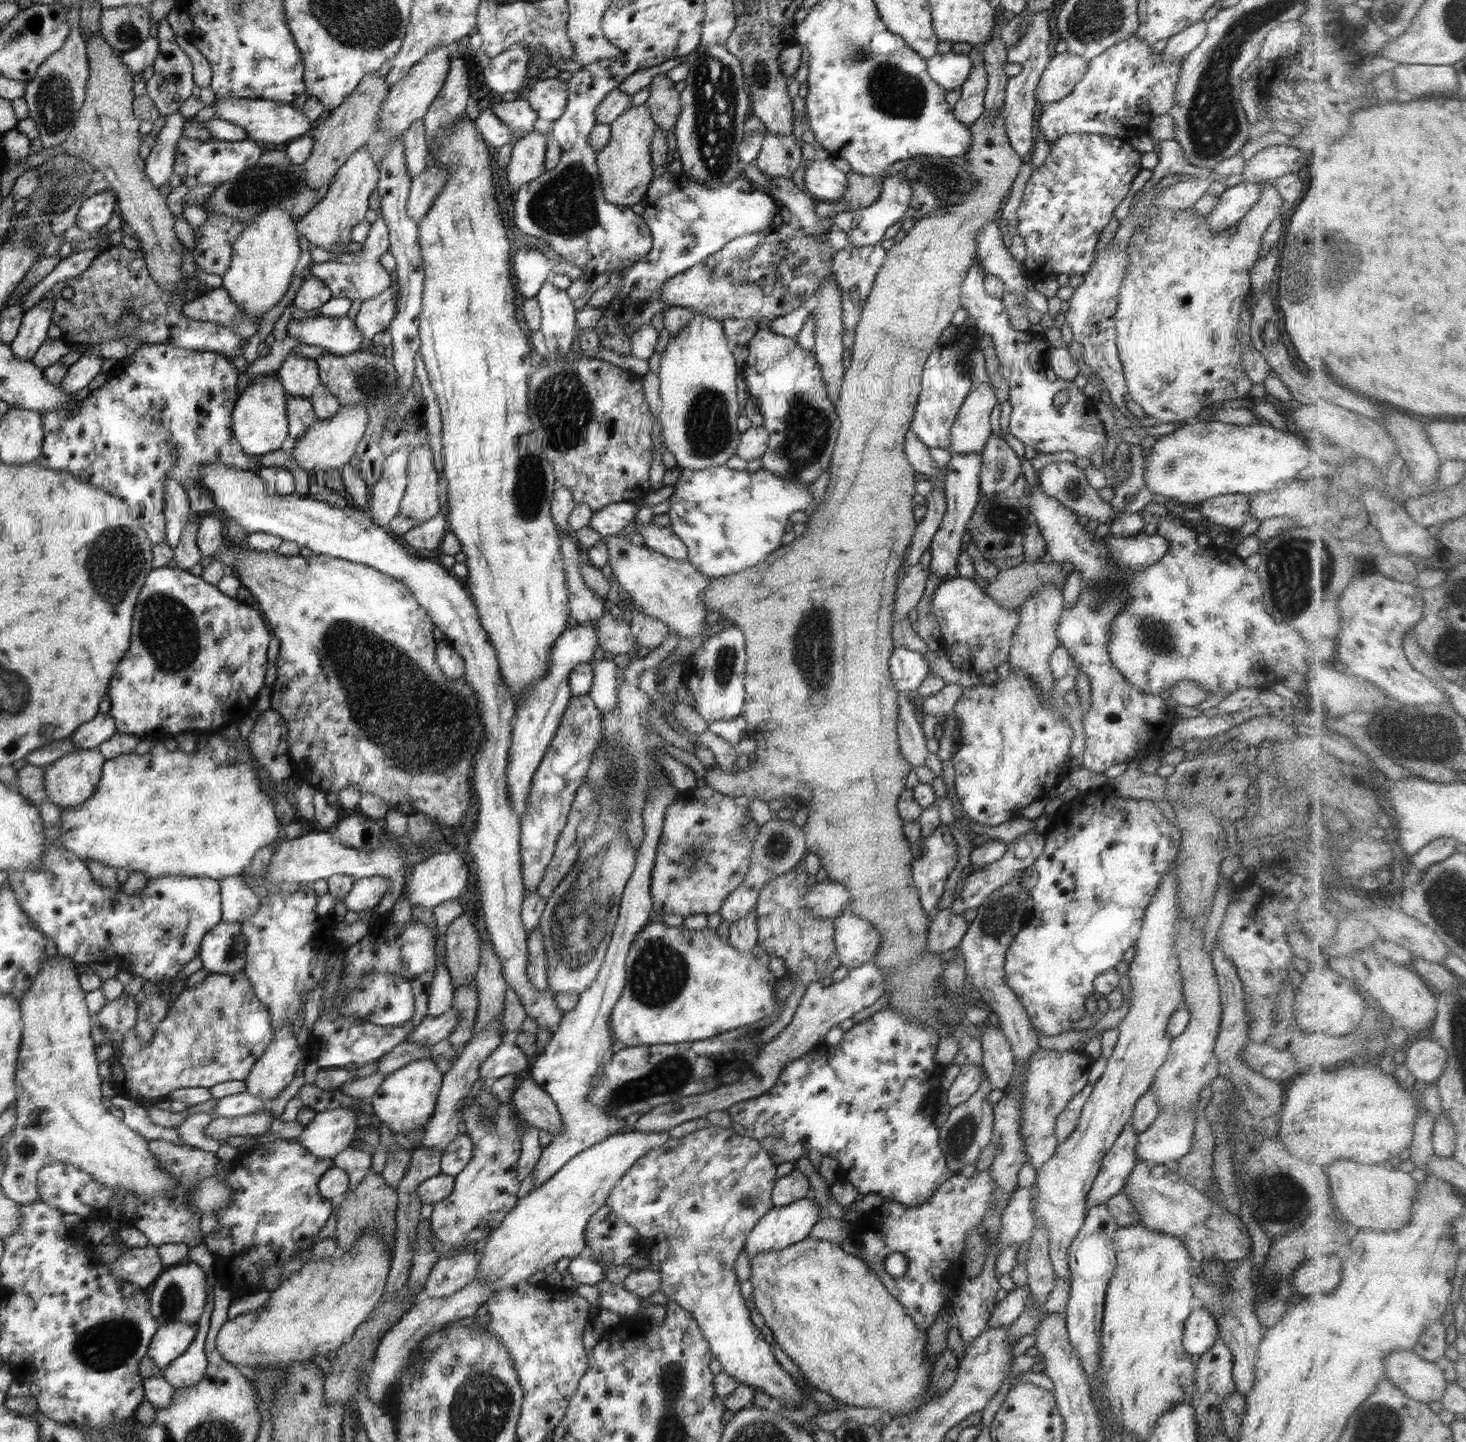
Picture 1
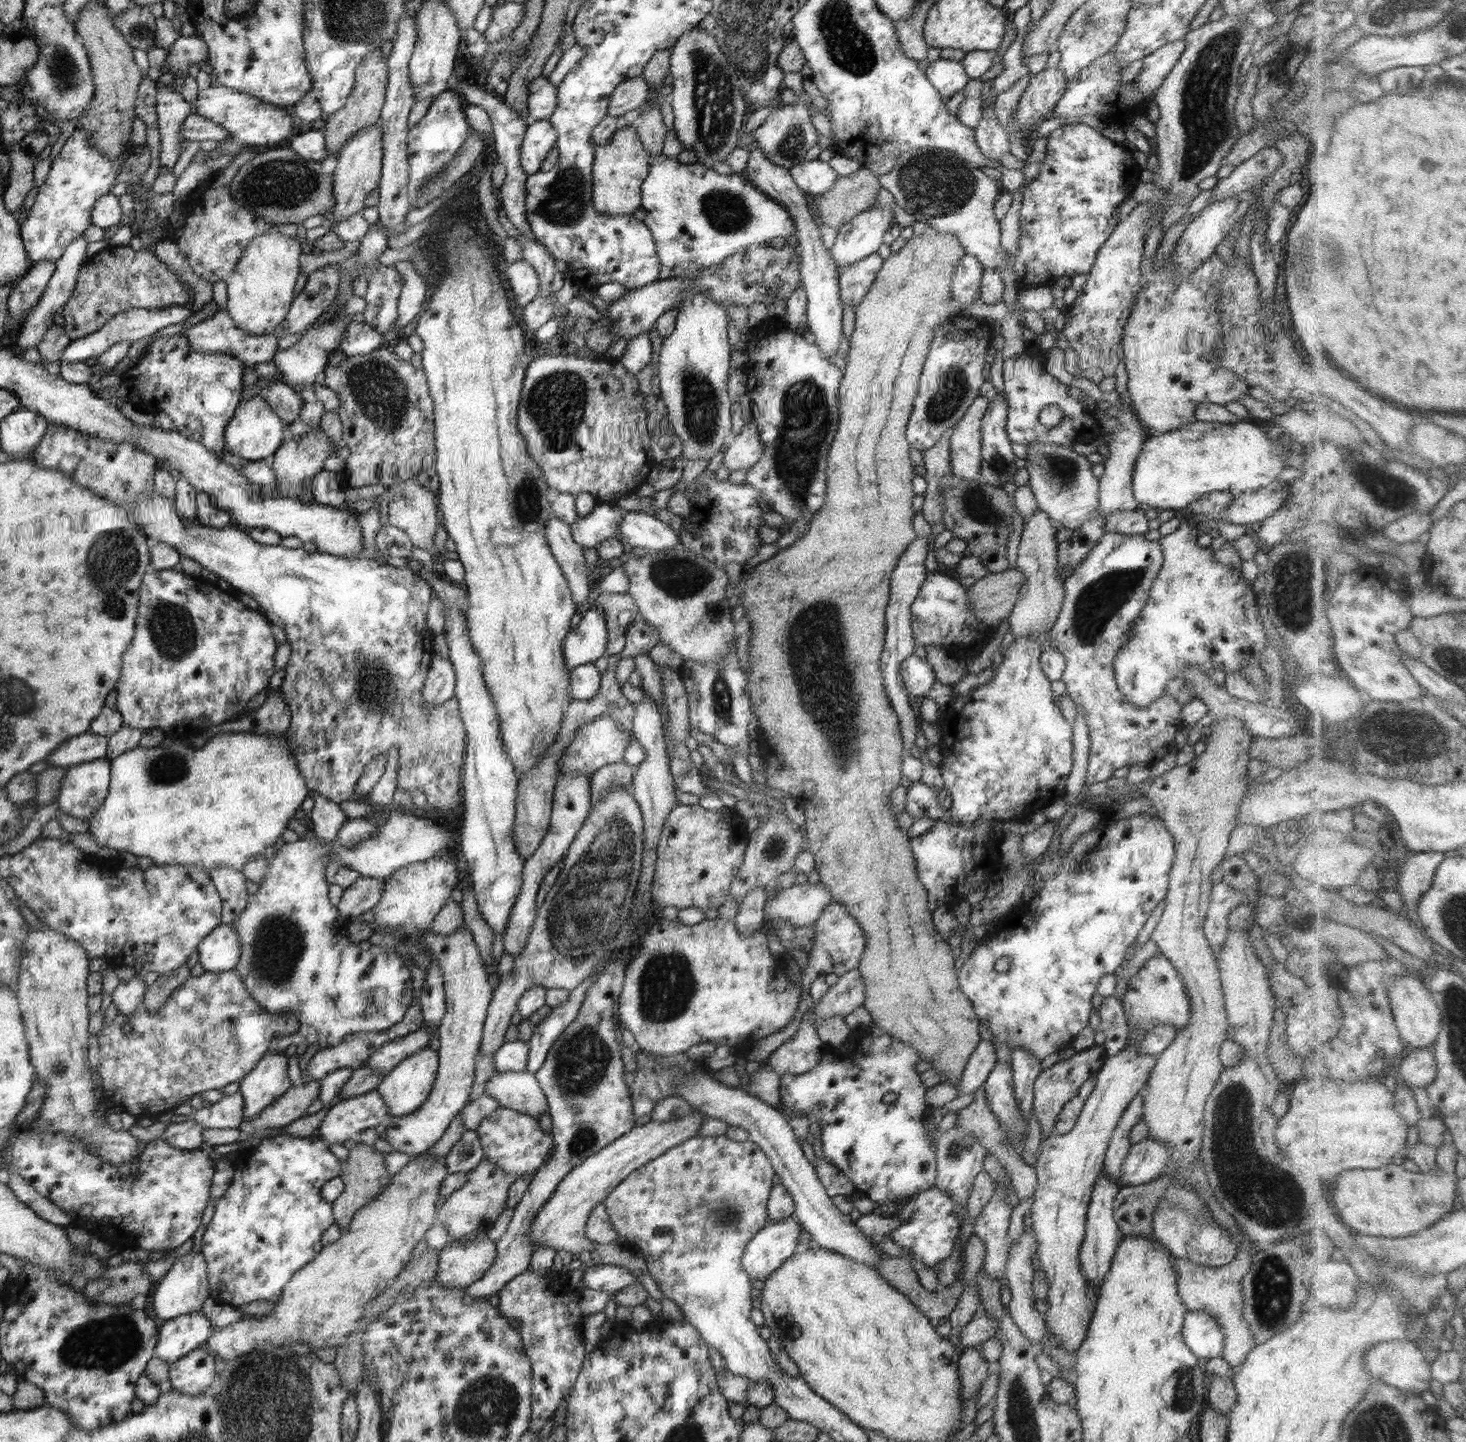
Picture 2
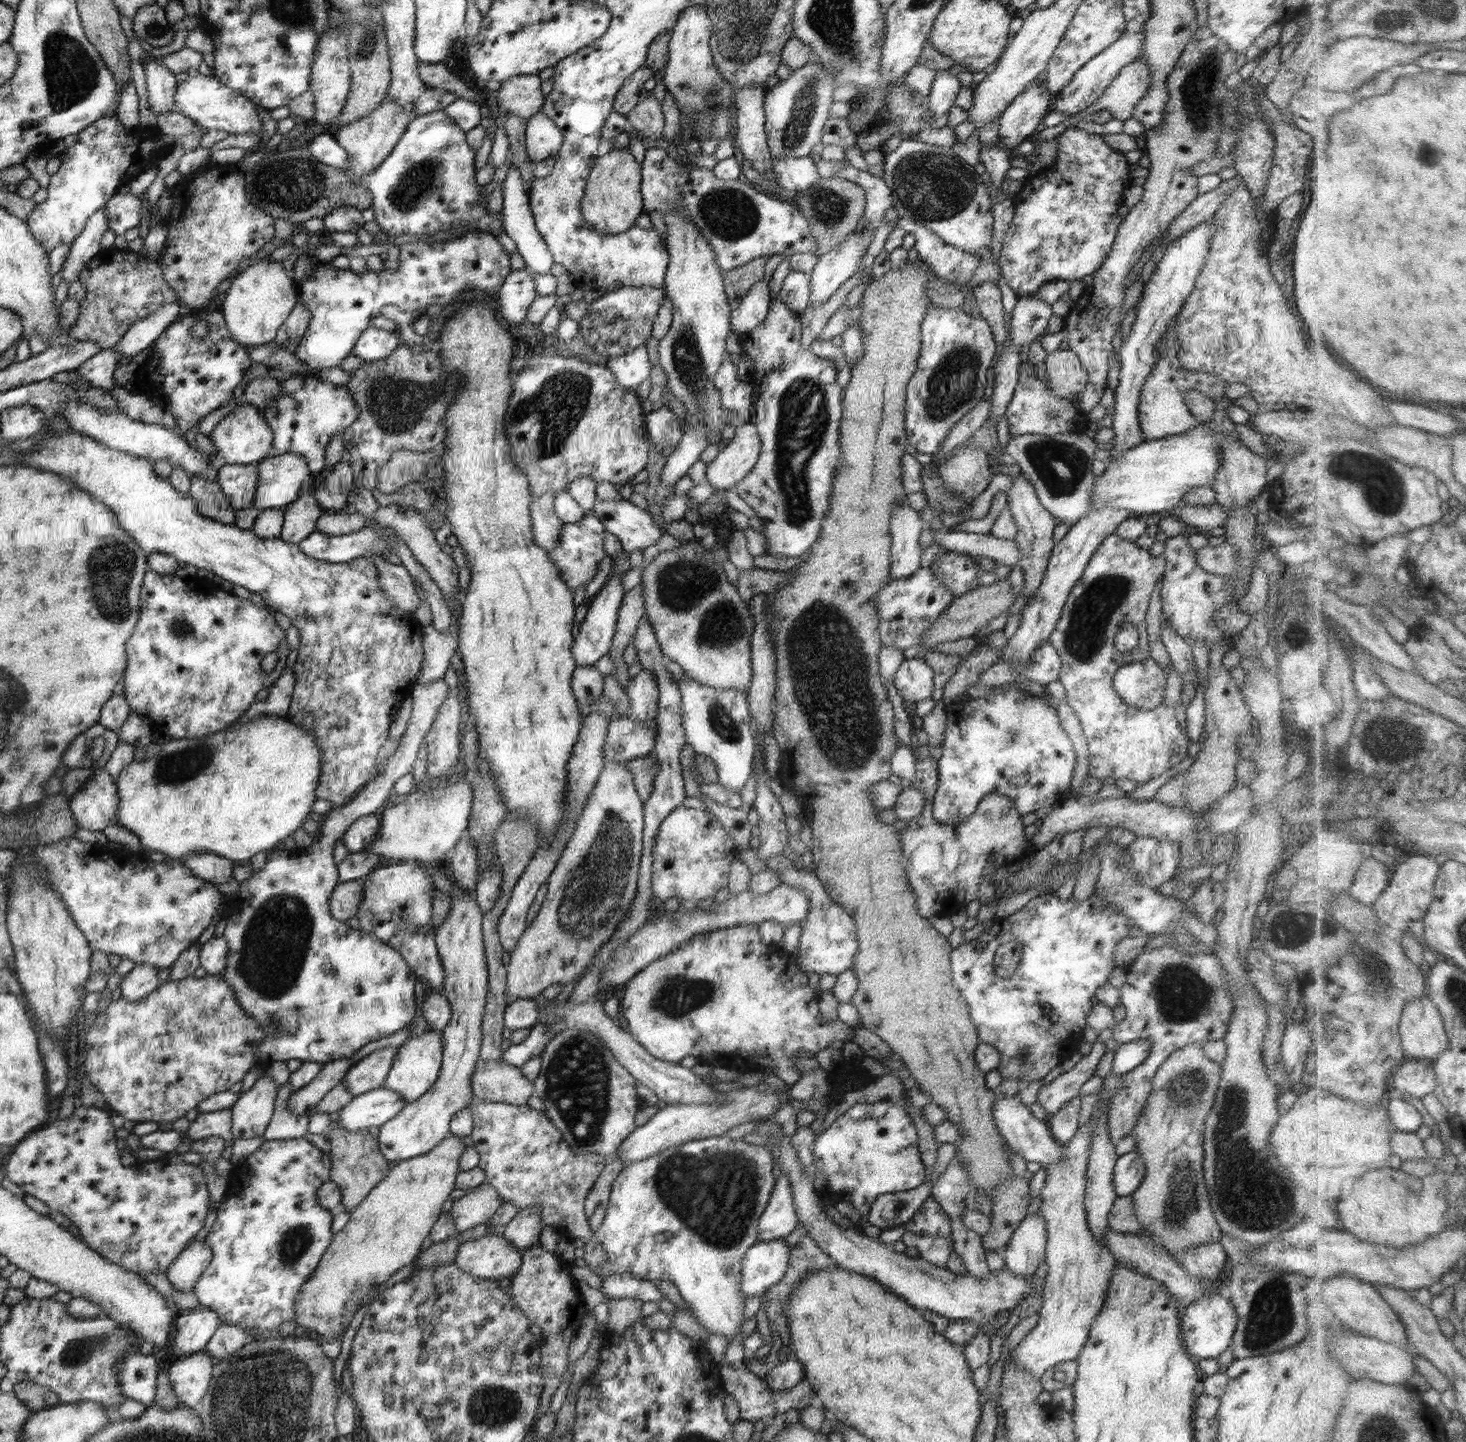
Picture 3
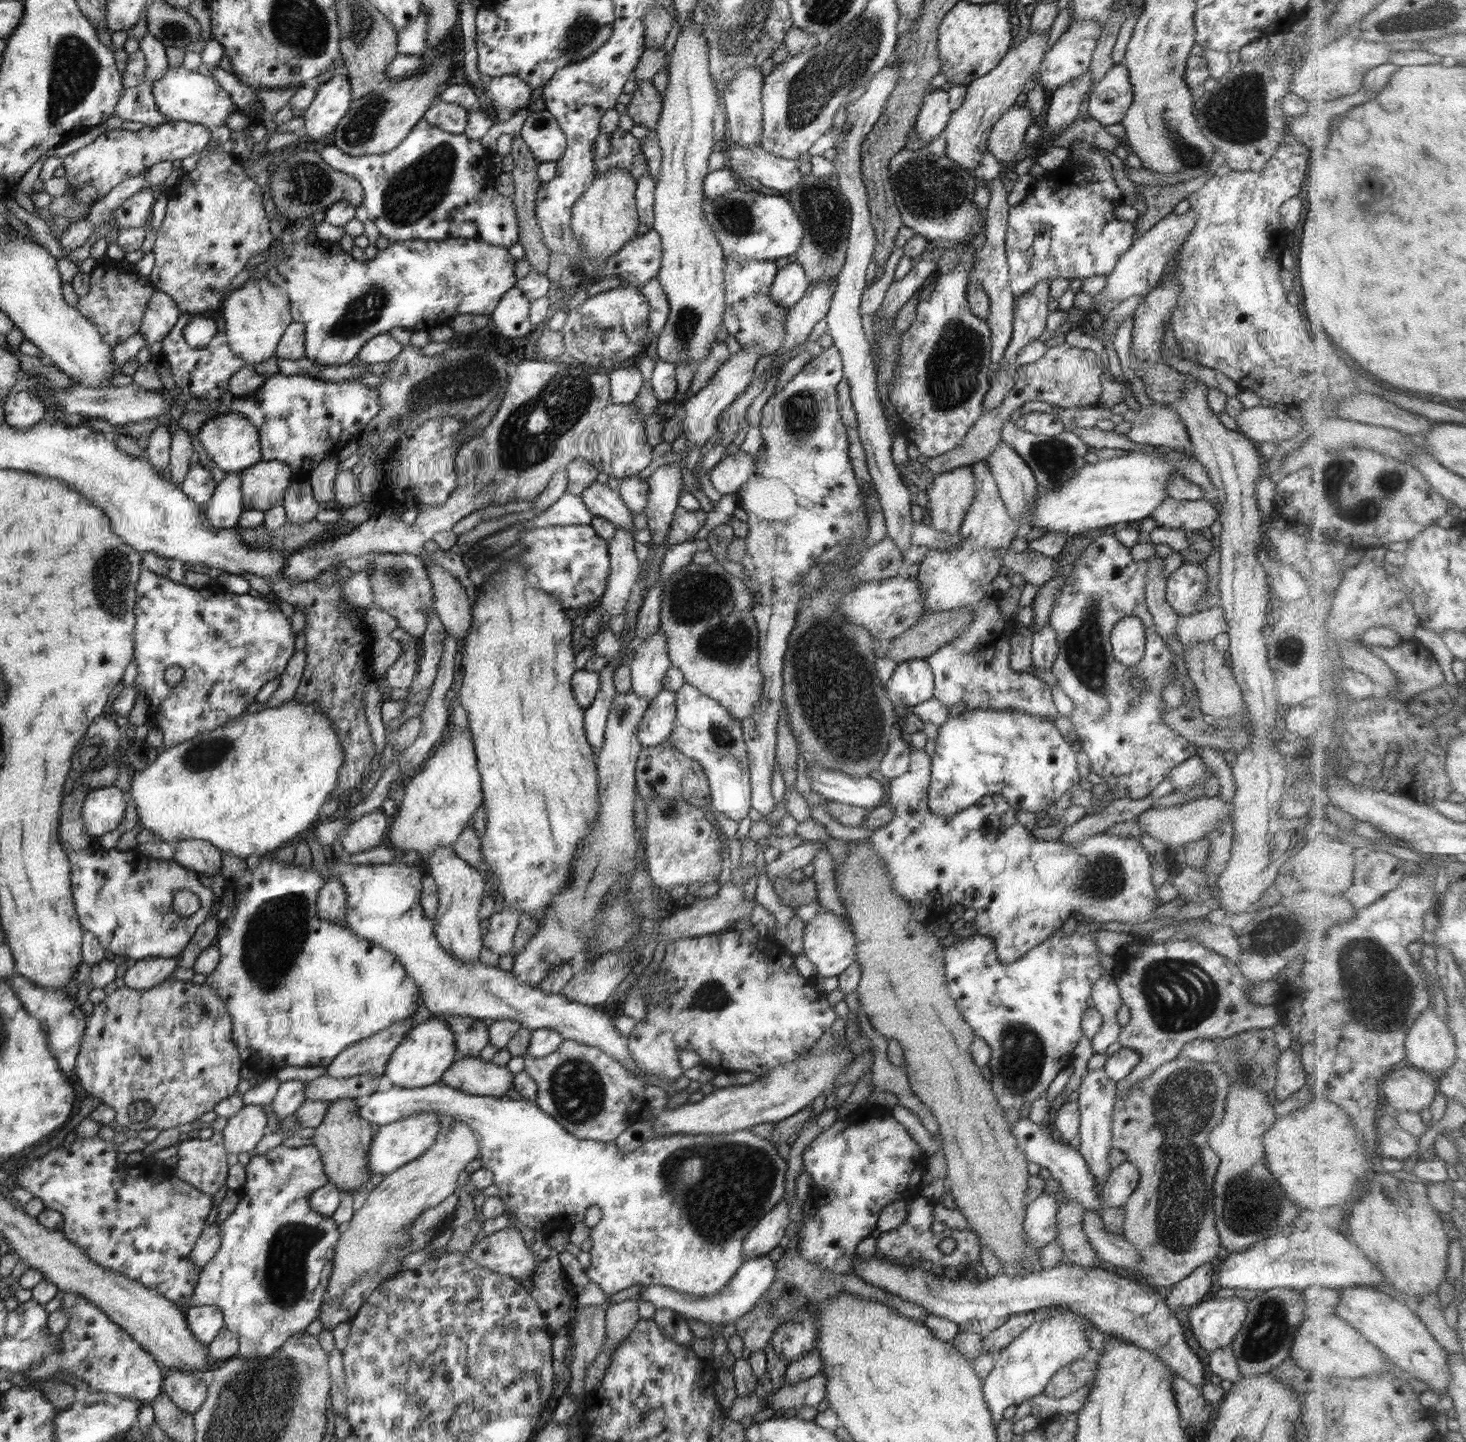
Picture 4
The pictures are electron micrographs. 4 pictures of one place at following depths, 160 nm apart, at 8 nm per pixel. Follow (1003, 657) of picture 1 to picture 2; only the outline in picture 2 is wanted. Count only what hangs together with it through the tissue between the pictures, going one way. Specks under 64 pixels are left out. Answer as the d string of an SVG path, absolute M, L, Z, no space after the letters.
M930 571L921 584L918 596L911 604L911 625L915 641L918 645L928 644L943 649L952 650L953 646L960 648L960 641L966 650L974 650L976 641L985 646L991 633L997 631L999 624L994 626L978 623L975 612L969 607L968 588L960 583L960 578L949 577Z

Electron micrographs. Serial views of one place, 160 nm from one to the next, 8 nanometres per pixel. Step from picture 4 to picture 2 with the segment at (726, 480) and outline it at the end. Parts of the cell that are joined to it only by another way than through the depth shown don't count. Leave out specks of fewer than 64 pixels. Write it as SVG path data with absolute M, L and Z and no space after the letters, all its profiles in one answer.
M751 421L746 423L742 432L736 436L734 443L723 453L723 464L729 470L744 470L754 466L764 453L764 446L760 439L758 427Z

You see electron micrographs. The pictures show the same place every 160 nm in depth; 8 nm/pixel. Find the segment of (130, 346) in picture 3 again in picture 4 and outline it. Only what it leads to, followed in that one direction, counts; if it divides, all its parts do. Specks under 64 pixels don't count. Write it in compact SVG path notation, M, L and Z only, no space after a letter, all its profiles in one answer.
M158 290L148 302L148 308L145 309L144 318L137 332L143 334L145 342L149 345L160 342L173 330L181 313L174 299L169 294Z

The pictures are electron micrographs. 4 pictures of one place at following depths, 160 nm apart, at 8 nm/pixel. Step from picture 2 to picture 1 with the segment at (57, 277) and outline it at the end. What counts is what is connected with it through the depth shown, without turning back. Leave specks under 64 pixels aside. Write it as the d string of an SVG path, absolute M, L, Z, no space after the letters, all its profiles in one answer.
M51 294L44 295L39 303L23 314L18 334L9 343L18 359L33 360L39 348L45 344L54 305Z

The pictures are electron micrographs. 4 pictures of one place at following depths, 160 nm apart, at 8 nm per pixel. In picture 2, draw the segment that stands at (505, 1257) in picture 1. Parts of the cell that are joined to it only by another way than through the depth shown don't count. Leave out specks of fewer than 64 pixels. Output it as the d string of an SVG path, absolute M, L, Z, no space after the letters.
M695 1111L693 1114L683 1115L672 1122L650 1121L642 1126L636 1126L626 1132L621 1138L611 1142L608 1146L591 1154L584 1162L572 1168L560 1181L558 1188L546 1201L546 1204L536 1213L530 1223L529 1241L536 1251L541 1246L549 1246L557 1251L581 1253L584 1256L590 1254L597 1243L592 1242L586 1235L586 1223L597 1204L614 1190L618 1183L622 1182L631 1172L644 1166L647 1162L662 1156L667 1150L674 1148L686 1139L696 1138L700 1132L700 1126L704 1114Z

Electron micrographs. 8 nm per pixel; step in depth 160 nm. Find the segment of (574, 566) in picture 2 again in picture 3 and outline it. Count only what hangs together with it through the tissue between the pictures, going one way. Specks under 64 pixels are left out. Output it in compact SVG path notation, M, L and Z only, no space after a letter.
M547 492L533 499L530 504L530 520L533 524L535 543L550 551L559 545L563 523L554 514L554 492Z

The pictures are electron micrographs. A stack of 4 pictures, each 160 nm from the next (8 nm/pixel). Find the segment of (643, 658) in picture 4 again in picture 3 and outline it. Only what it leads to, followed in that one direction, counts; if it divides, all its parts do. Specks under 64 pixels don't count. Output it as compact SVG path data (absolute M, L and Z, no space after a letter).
M642 669L625 686L630 703L630 716L635 720L641 720L642 722L655 720L659 701L656 679L651 670Z

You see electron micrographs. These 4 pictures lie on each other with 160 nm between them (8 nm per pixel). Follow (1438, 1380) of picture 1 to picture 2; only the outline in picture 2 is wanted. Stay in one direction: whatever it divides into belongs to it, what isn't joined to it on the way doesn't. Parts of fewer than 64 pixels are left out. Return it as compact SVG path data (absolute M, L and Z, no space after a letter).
M1410 1340L1385 1341L1370 1350L1366 1355L1366 1366L1370 1374L1382 1378L1384 1382L1398 1387L1400 1390L1422 1395L1426 1390L1432 1388L1434 1372L1432 1372L1431 1360L1427 1359L1427 1354L1418 1346L1417 1342Z

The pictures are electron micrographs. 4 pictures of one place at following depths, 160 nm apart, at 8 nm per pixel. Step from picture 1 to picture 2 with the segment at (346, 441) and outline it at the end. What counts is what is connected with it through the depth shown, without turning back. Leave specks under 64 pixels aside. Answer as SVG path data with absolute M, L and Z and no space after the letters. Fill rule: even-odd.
M282 381L269 382L269 385L261 390L260 398L264 398L285 423L298 419L304 407L298 391ZM322 430L315 431L312 434L296 436L273 455L272 468L279 487L286 481L302 487L323 470L328 457L338 455L334 444L322 434Z

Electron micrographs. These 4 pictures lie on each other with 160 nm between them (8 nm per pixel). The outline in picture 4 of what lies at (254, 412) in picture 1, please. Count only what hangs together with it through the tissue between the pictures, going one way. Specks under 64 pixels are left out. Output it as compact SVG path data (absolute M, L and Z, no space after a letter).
M227 414L205 422L196 434L196 440L200 446L208 452L208 456L215 462L218 468L227 473L243 471L262 461L261 434L249 419L242 418L240 414Z

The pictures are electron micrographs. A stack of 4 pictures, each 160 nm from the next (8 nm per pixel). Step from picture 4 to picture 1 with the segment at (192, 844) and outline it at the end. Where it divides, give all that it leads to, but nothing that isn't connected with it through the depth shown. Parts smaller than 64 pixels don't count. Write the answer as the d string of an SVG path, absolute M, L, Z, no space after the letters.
M242 876L224 878L220 886L225 922L244 923L258 913L261 899L244 883Z

